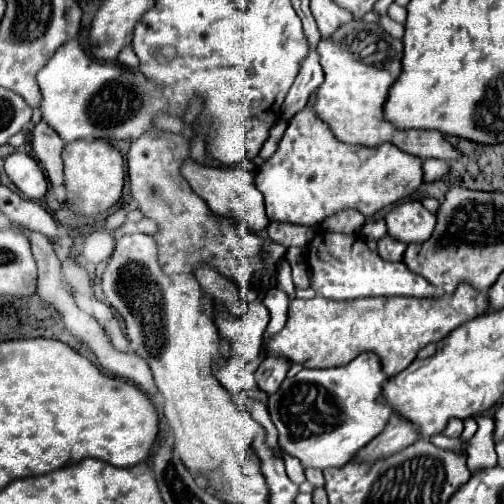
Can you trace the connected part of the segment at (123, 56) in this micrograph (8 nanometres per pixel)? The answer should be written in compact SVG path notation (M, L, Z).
M126 46L126 48L118 54L118 64L128 66L128 68L136 68L136 66L138 66L138 56L134 54L132 46Z

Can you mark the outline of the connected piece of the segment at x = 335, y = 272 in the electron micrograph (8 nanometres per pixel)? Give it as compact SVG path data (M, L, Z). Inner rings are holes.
M320 232L308 244L308 266L310 266L310 288L328 300L354 300L366 296L414 296L426 298L436 296L438 290L422 276L410 272L402 262L386 262L372 252L364 238L358 234Z

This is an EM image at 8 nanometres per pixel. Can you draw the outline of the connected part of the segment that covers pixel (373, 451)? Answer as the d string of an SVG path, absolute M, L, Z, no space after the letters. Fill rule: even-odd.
M394 414L388 420L388 426L384 428L384 432L380 436L376 436L366 448L362 448L362 452L356 456L356 460L358 462L380 460L384 456L390 456L390 454L418 442L420 438L422 436L418 434L418 430L414 426L410 426L410 420Z

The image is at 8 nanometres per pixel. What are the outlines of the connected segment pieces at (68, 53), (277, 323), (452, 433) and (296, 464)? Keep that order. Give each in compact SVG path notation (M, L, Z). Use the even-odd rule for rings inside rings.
M68 40L54 52L54 56L38 72L38 86L42 92L42 102L38 106L42 122L54 128L64 142L74 142L80 138L136 140L142 132L154 128L152 118L164 108L160 86L146 80L138 70L88 58L78 40Z
M268 290L266 296L264 296L264 304L270 312L270 322L264 330L264 336L262 336L262 342L266 344L268 336L272 334L278 334L284 324L286 324L286 316L288 316L288 298L282 290Z
M454 418L452 419L445 430L442 432L447 437L458 438L464 429L464 421L461 419Z
M280 450L280 456L282 456L284 464L286 464L286 474L288 474L288 478L290 478L294 484L302 484L306 478L304 478L304 468L302 468L300 460L294 458L294 456L290 456L290 454L286 454L286 452L282 452L282 450Z

